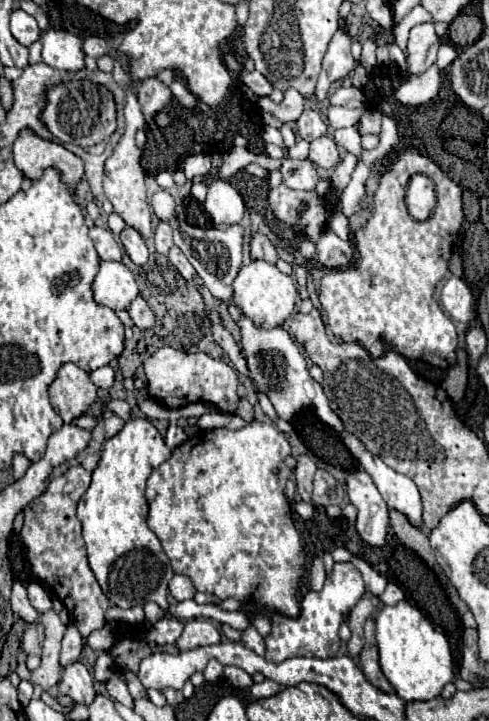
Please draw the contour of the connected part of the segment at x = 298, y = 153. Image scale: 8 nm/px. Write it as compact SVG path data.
M301 139L288 150L288 156L293 159L304 160L308 158L309 154L309 143Z

